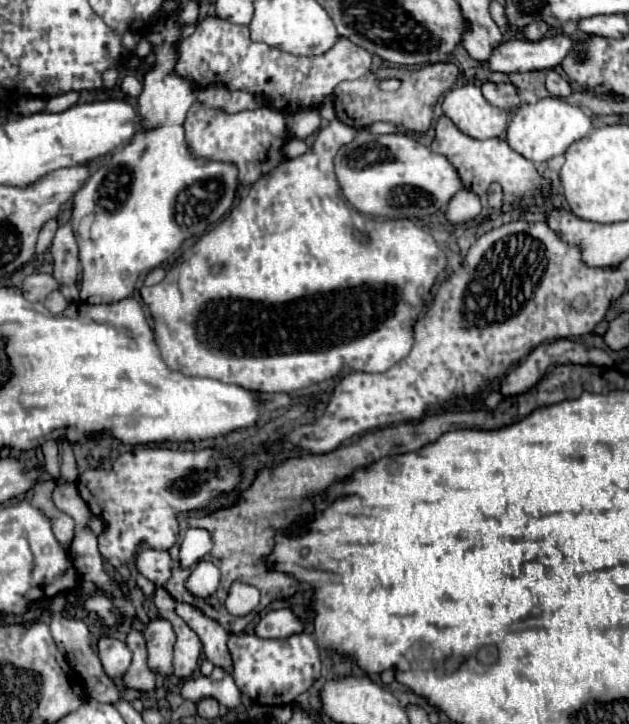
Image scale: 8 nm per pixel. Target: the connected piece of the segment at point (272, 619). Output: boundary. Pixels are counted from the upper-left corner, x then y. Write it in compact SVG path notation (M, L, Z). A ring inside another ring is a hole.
M276 609L266 613L256 625L256 635L272 637L272 639L288 639L304 631L304 621L290 609Z

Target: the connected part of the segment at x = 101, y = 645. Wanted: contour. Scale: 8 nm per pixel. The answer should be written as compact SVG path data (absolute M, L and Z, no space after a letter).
M104 637L98 641L98 655L106 675L112 679L122 677L132 661L132 651L126 647L126 643L112 637Z

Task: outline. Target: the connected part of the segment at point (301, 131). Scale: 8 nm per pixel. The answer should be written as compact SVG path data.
M300 109L296 113L286 115L286 124L290 135L296 139L305 140L310 133L320 129L320 111L318 109Z

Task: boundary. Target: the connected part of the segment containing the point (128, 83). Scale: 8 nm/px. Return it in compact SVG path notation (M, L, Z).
M126 75L120 83L120 89L122 89L122 93L126 93L130 97L138 97L142 91L142 83L134 75Z

